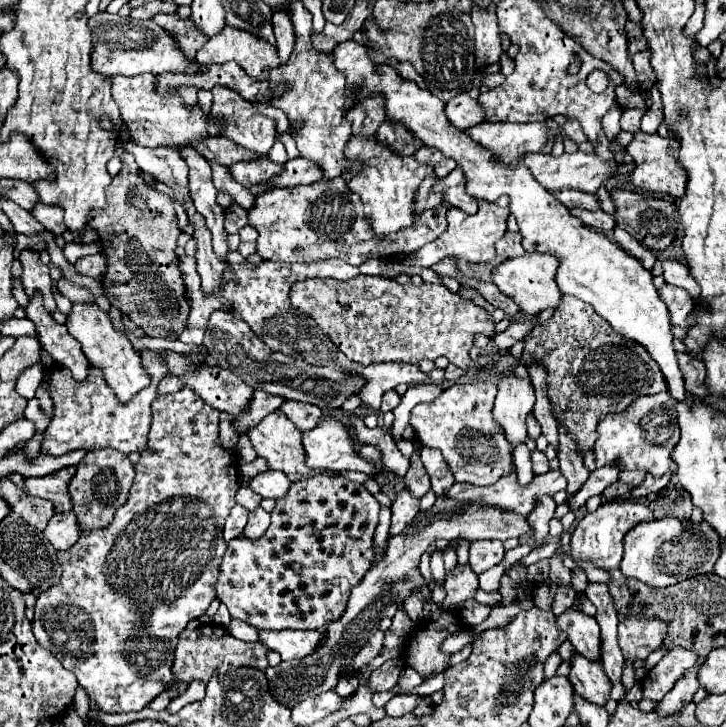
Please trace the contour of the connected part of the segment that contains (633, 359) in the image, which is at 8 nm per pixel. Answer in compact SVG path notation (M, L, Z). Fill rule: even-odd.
M570 295L562 297L560 307L548 321L530 331L522 355L524 365L526 357L534 357L546 365L548 393L556 421L562 421L578 437L582 455L594 447L598 439L596 427L608 413L624 411L638 397L666 391L658 365L650 361L642 345L616 333L588 303Z

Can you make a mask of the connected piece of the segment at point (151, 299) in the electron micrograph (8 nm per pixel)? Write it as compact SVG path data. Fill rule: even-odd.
M122 153L122 161L124 169L114 175L112 183L106 187L106 209L90 211L90 217L86 221L98 231L102 253L108 259L108 271L102 277L104 295L148 337L166 335L168 339L178 339L188 325L190 305L184 297L182 275L178 269L176 239L180 235L180 229L176 225L174 205L168 195L146 187L144 179L140 177L140 169L130 153ZM132 187L146 197L148 207L142 213L126 205L126 193Z

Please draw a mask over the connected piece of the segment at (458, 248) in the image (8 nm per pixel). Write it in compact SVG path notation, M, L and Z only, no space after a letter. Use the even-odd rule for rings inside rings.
M507 196L500 197L499 201L490 203L488 201L480 201L480 211L476 215L466 215L460 209L450 209L446 219L448 219L448 229L444 231L442 237L438 237L436 241L424 245L422 249L418 249L418 253L414 255L406 255L404 263L410 265L420 265L420 267L432 267L434 263L442 261L444 257L458 257L464 261L472 261L472 263L484 263L490 261L496 251L494 251L494 243L506 233L506 219L510 215L510 201Z

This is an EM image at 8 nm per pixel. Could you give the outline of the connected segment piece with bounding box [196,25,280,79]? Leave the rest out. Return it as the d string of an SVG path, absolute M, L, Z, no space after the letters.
M224 27L196 55L200 65L236 61L254 79L268 79L268 73L280 65L276 45L234 27Z

